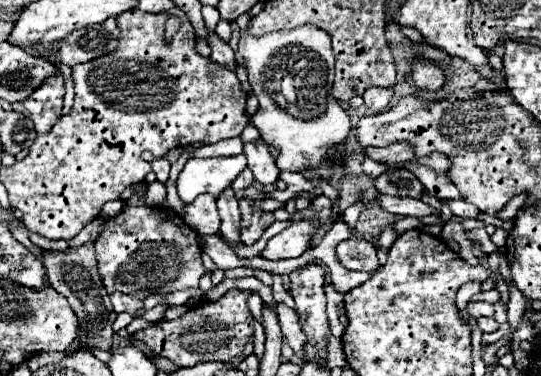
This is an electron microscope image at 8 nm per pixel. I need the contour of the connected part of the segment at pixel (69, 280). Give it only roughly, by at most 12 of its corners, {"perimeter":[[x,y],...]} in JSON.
{"perimeter":[[93,242],[43,252],[51,286],[79,318],[73,352],[111,352]]}

